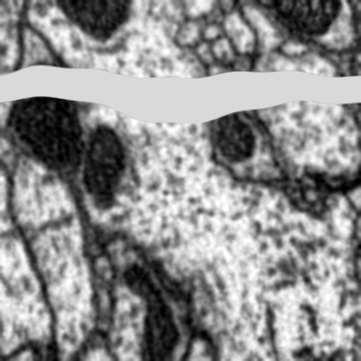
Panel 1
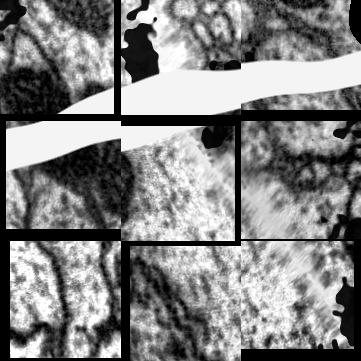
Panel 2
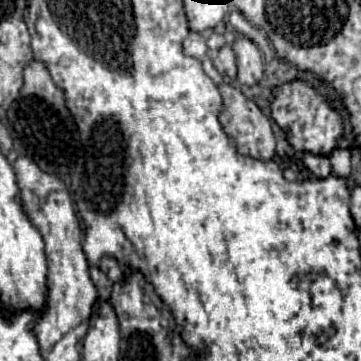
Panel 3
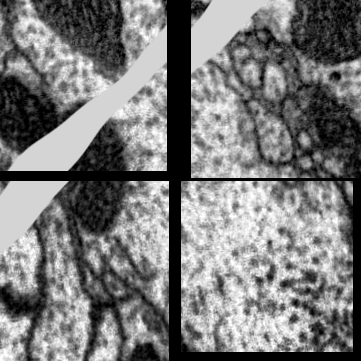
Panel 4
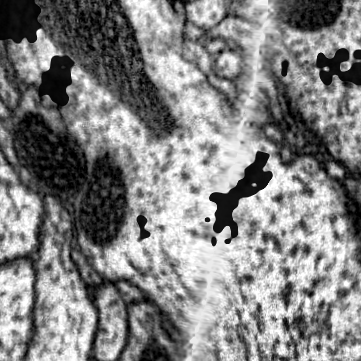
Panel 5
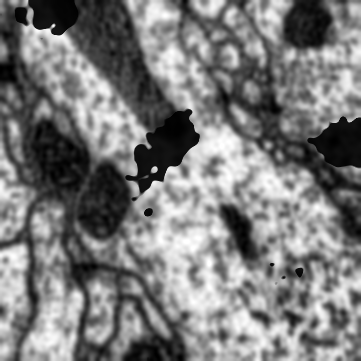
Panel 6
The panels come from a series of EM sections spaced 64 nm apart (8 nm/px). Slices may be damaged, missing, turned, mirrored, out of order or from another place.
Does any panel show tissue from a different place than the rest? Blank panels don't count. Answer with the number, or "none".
none

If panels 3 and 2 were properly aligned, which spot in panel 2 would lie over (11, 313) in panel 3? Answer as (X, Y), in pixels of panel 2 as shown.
(25, 318)

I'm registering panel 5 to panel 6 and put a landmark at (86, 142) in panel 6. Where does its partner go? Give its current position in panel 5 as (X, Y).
(85, 151)

